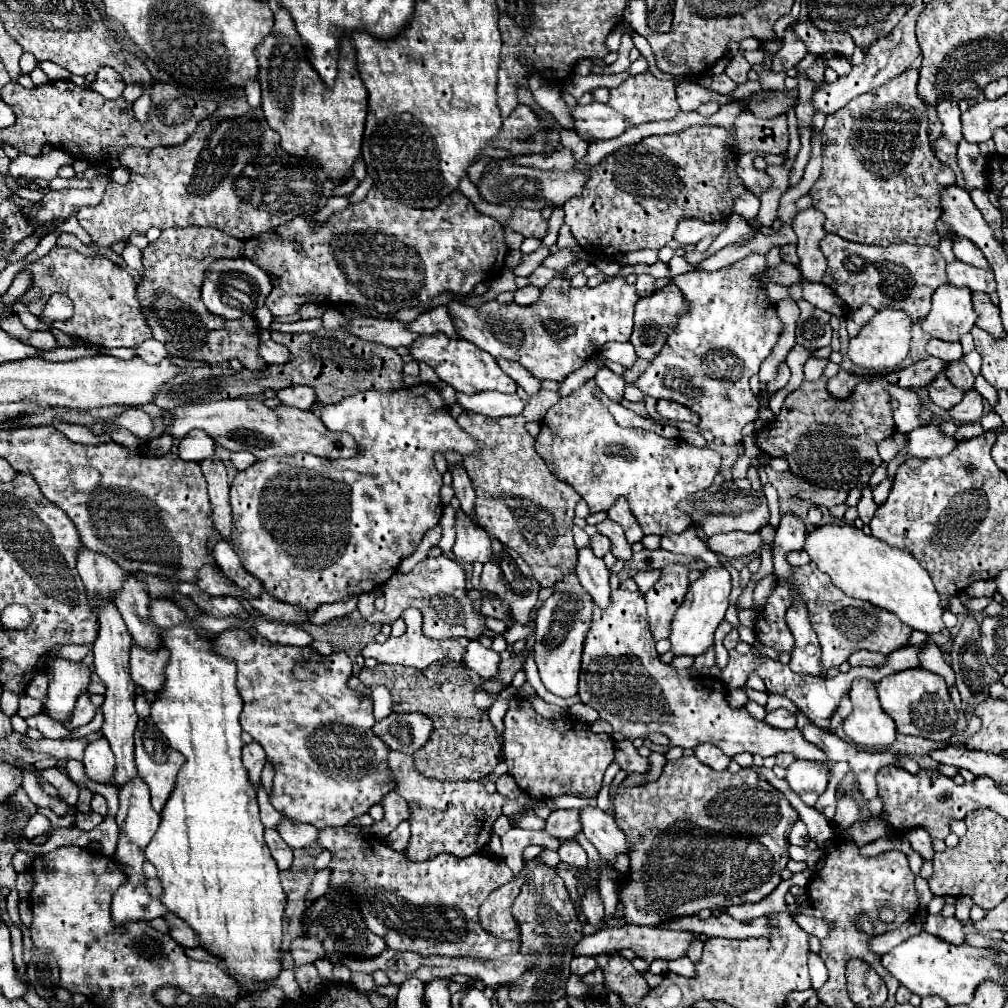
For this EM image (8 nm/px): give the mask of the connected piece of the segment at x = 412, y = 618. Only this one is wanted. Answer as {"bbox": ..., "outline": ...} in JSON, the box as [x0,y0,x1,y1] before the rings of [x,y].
{"bbox":[361,609,469,669],"outline":[[[407,609],[403,613],[403,619],[407,623],[407,631],[401,637],[389,637],[385,643],[369,643],[367,647],[363,647],[361,655],[363,657],[373,657],[377,663],[393,663],[393,665],[407,665],[407,667],[415,667],[415,669],[425,669],[431,663],[439,661],[439,659],[453,659],[453,661],[461,661],[465,645],[469,643],[469,639],[465,637],[451,637],[451,639],[431,639],[423,633],[423,621],[421,621],[421,613],[417,609]]]}

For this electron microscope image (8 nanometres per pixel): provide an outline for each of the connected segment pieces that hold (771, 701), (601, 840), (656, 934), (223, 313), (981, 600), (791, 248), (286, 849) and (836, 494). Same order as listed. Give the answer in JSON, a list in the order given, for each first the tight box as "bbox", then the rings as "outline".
[{"bbox":[765,691,799,715],"outline":[[[766,691],[766,693],[768,695],[768,700],[765,705],[766,711],[772,711],[777,708],[783,707],[790,711],[793,715],[796,715],[799,712],[794,703],[786,697],[777,694],[772,694],[768,691]]]},{"bbox":[579,807,627,865],"outline":[[[583,807],[579,809],[581,825],[585,837],[599,849],[601,857],[607,859],[613,865],[613,859],[617,853],[627,853],[627,839],[617,829],[617,823],[613,817],[609,817],[599,807]]]},{"bbox":[573,925,699,963],"outline":[[[625,925],[621,929],[599,929],[593,935],[585,935],[579,939],[579,943],[573,947],[573,957],[577,955],[589,955],[589,957],[597,957],[599,953],[611,953],[611,951],[619,951],[619,949],[631,949],[635,951],[637,957],[641,957],[647,963],[653,963],[655,959],[679,959],[687,955],[687,949],[693,941],[697,941],[699,935],[697,933],[687,933],[687,931],[675,931],[675,929],[649,929],[649,927],[639,927],[639,925]]]},{"bbox":[201,257,273,319],"outline":[[[247,257],[221,259],[221,261],[213,261],[211,269],[205,273],[201,299],[213,315],[219,315],[223,319],[239,319],[245,315],[253,315],[259,307],[263,307],[271,289],[273,285],[269,275],[251,259]]]},{"bbox":[959,591,989,613],"outline":[[[965,591],[959,593],[959,599],[961,599],[963,607],[965,607],[969,613],[981,613],[981,611],[989,605],[989,599],[987,599],[987,597],[967,597]]]},{"bbox":[781,244,799,268],"outline":[[[787,244],[781,247],[781,259],[783,262],[791,263],[799,268],[799,258],[796,252],[796,244]]]},{"bbox":[265,829,293,869],"outline":[[[265,829],[265,841],[267,841],[267,847],[271,849],[271,855],[277,861],[279,869],[289,869],[291,861],[293,861],[293,849],[279,837],[279,833],[275,829]]]},{"bbox":[797,489,847,507],"outline":[[[817,489],[817,491],[799,491],[797,497],[801,501],[807,501],[815,507],[833,507],[839,503],[845,503],[847,493],[845,491],[835,491],[835,489]]]}]

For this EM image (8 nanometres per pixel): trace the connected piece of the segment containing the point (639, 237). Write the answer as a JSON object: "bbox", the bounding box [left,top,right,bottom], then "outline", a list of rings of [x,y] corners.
{"bbox":[563,111,789,255],"outline":[[[741,111],[731,131],[715,125],[695,125],[673,135],[645,137],[635,145],[621,147],[615,153],[607,155],[597,165],[597,169],[593,169],[593,177],[589,185],[585,185],[585,193],[581,193],[581,197],[571,197],[563,205],[565,223],[571,227],[571,233],[581,249],[589,255],[621,255],[639,249],[659,251],[673,239],[679,221],[695,217],[705,223],[715,223],[733,213],[735,199],[749,193],[737,175],[737,161],[741,155],[781,155],[787,151],[787,147],[789,131],[785,113],[763,119],[751,111]]]}

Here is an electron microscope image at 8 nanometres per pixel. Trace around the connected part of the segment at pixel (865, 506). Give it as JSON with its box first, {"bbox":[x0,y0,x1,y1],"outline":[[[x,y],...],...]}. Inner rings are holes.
{"bbox":[857,487,877,523],"outline":[[[865,487],[863,493],[861,493],[861,499],[857,503],[857,511],[859,511],[859,519],[863,523],[869,523],[877,511],[877,503],[873,501],[873,495],[871,495],[871,489]]]}

